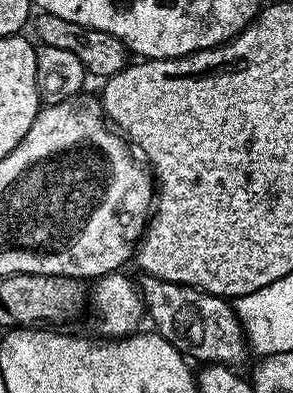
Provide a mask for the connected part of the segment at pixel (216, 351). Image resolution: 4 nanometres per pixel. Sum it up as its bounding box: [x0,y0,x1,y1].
[137,275,249,366]

